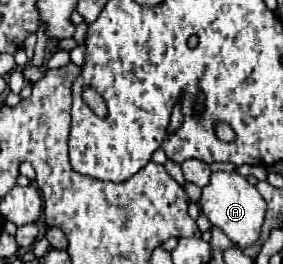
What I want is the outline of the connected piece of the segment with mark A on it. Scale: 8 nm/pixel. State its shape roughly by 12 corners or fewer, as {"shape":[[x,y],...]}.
{"shape":[[218,171],[200,209],[238,247],[260,235],[266,203],[246,177]]}

